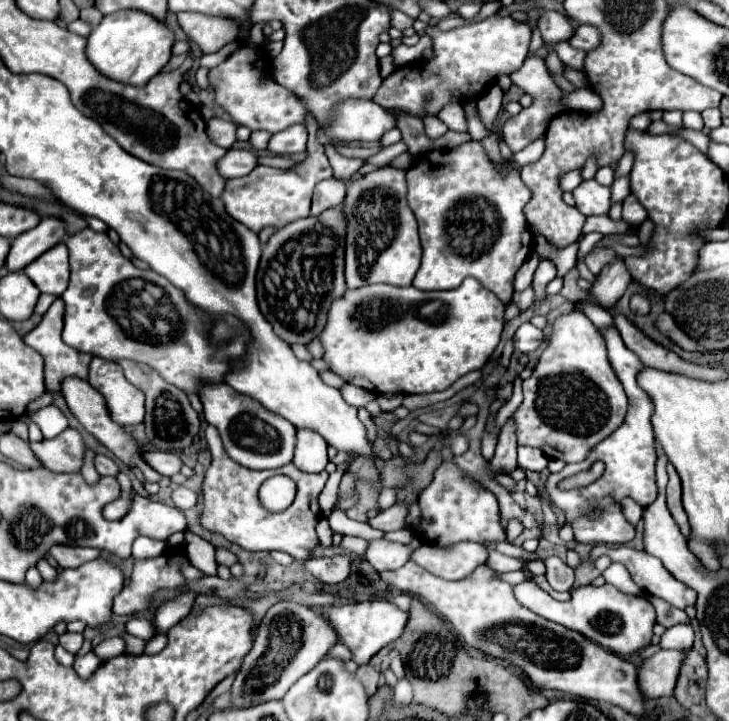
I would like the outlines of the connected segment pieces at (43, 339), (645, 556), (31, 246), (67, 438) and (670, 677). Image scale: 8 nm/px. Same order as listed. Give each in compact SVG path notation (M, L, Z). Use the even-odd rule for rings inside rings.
M56 299L52 303L52 307L48 309L48 313L42 317L42 321L30 331L26 333L22 339L26 345L30 345L32 349L36 349L42 357L44 357L44 377L46 377L46 389L60 393L60 385L66 377L80 377L86 379L88 377L88 365L90 365L90 355L82 353L82 351L74 351L74 347L66 347L66 343L62 341L62 317L64 317L64 301Z
M594 545L590 557L598 559L600 555L608 555L612 561L622 563L628 573L632 575L634 583L642 587L646 593L656 595L670 605L678 609L686 609L688 605L694 605L694 591L679 582L656 557L644 550L632 549L632 547L612 547L610 545Z
M44 217L34 229L18 235L10 247L6 267L8 271L20 271L42 253L58 245L68 237L66 223L58 217Z
M68 427L54 439L42 439L36 443L30 441L30 449L34 457L50 471L72 473L80 471L82 467L84 441L80 433L72 427Z
M658 651L650 659L646 659L644 667L638 671L640 689L646 699L672 695L676 687L676 679L682 667L682 661L688 651Z

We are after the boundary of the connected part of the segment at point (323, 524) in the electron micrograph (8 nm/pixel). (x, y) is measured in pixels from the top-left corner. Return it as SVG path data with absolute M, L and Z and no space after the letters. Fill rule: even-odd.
M321 518L317 524L316 532L323 547L329 547L332 545L333 531L329 526L327 518Z

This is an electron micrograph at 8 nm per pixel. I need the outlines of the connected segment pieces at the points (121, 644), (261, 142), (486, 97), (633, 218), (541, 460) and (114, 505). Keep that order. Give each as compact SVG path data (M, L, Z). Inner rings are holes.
M122 637L106 639L106 641L102 641L98 647L94 647L94 653L96 653L102 661L108 661L108 659L120 657L120 655L126 653L126 641L124 641Z
M254 131L250 135L250 143L254 149L266 149L270 137L272 137L272 133L268 133L268 131Z
M495 83L477 101L477 109L486 131L492 130L493 122L502 106L503 96L504 92Z
M630 193L626 199L624 199L624 209L622 209L622 217L636 229L644 223L646 219L646 209L636 201L636 197Z
M518 447L518 465L530 471L542 471L548 465L548 459L534 447Z
M116 499L104 507L104 517L110 521L116 521L116 519L122 519L128 513L128 509L130 509L130 499Z

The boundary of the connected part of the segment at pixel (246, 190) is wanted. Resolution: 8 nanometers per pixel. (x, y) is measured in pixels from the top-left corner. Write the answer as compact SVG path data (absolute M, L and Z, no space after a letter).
M306 119L308 127L308 159L298 163L292 169L274 169L274 167L256 167L250 175L240 179L228 179L226 189L222 193L222 201L226 205L226 211L240 223L244 223L248 229L260 233L264 227L276 227L282 229L284 225L292 223L294 219L302 219L310 215L310 199L314 185L322 179L332 177L332 167L328 163L328 157L324 155L324 147L318 143L318 125L314 119Z

